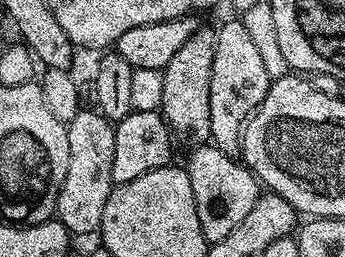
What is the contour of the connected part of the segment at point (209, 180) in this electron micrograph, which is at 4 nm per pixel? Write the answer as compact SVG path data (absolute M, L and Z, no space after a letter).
M205 143L195 146L186 162L190 175L190 187L194 187L194 207L198 207L198 223L202 223L205 241L221 241L250 215L250 207L262 192L262 186L255 173L233 156L223 153L216 145Z

